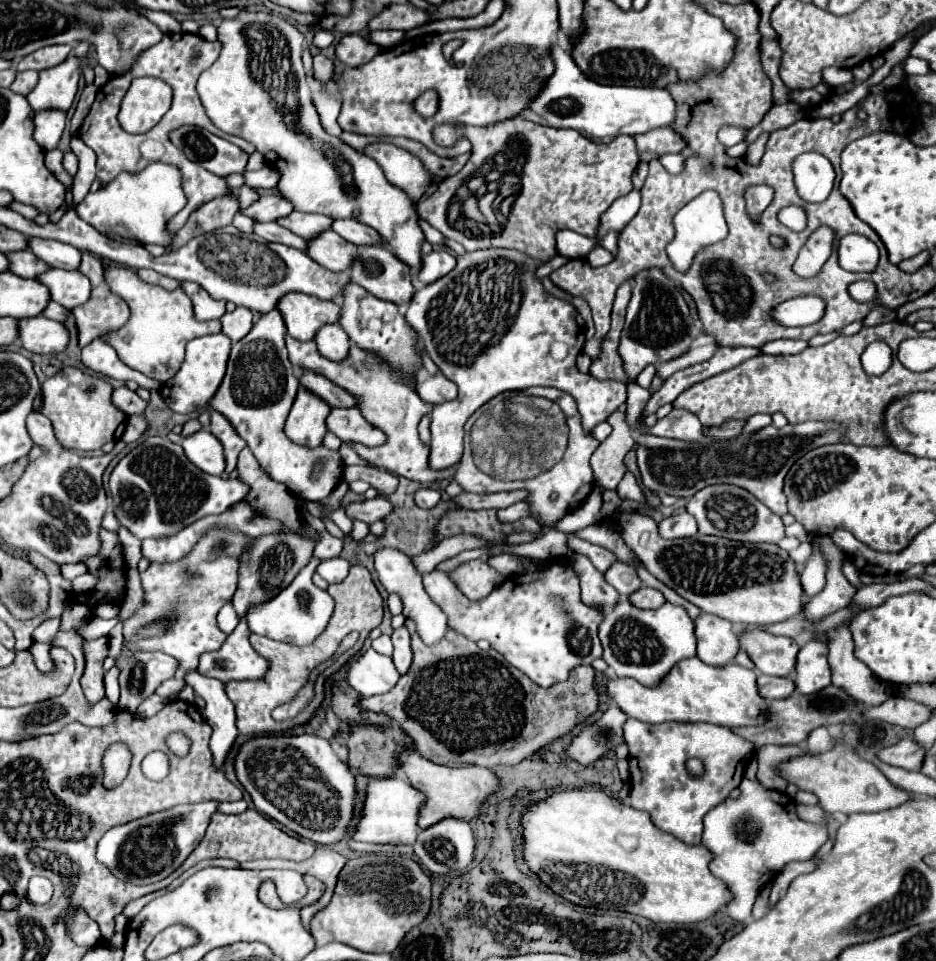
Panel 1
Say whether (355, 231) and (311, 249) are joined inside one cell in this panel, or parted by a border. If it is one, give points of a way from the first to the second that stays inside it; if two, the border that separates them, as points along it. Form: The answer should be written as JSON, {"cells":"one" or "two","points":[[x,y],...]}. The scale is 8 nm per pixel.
{"cells":"two","points":[[331,228],[338,235],[340,235],[340,237],[343,237],[346,241],[349,241],[350,243],[353,243],[354,245],[358,246]]}

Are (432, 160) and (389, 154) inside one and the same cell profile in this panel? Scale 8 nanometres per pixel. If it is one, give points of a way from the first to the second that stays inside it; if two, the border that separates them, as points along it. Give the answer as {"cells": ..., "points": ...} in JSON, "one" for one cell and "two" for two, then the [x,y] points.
{"cells":"two","points":[[382,142],[393,143],[407,149],[410,153],[416,154],[431,172],[443,178]]}

